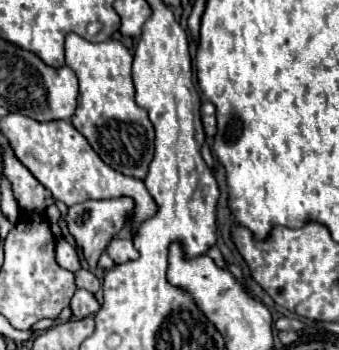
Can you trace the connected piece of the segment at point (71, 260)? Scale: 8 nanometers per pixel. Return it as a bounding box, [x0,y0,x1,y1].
[55,240,81,270]

